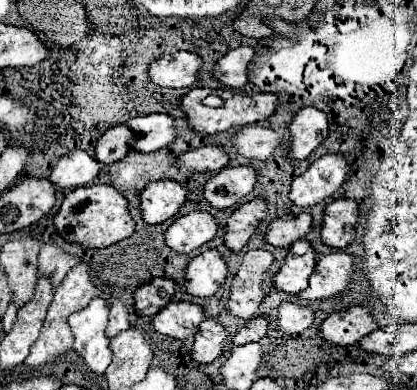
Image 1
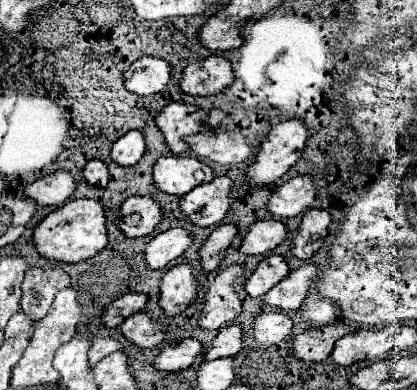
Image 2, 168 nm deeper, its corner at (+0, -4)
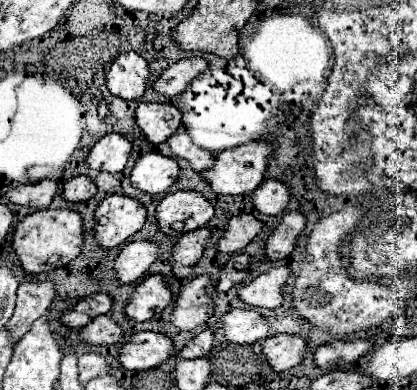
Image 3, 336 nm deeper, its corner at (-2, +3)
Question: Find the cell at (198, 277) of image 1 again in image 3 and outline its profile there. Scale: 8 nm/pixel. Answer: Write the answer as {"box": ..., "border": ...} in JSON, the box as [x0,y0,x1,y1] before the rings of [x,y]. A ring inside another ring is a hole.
{"box":[124,276,172,322],"border":[[[148,276],[132,292],[130,300],[124,306],[124,316],[132,322],[146,322],[156,312],[162,312],[172,302],[172,294],[166,288],[162,276]]]}

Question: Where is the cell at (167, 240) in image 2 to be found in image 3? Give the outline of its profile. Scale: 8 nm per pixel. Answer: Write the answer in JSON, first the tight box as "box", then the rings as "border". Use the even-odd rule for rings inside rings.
{"box":[114,240,158,284],"border":[[[142,240],[124,244],[120,254],[114,258],[114,274],[118,284],[138,282],[156,258],[158,258],[158,246],[154,242]]]}

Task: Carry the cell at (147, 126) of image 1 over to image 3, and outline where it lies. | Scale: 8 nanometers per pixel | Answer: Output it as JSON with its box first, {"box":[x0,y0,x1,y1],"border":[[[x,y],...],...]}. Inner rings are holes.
{"box":[86,134,132,172],"border":[[[106,134],[90,150],[86,164],[90,170],[122,172],[130,152],[132,152],[132,142],[126,140],[122,134]]]}

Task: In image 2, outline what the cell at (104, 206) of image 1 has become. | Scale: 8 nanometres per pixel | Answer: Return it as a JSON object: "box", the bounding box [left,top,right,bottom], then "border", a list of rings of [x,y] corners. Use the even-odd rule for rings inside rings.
{"box":[34,199,108,263],"border":[[[72,199],[60,209],[52,211],[42,223],[34,229],[34,243],[42,257],[52,261],[76,263],[98,255],[108,245],[108,229],[106,229],[106,209],[96,199]]]}

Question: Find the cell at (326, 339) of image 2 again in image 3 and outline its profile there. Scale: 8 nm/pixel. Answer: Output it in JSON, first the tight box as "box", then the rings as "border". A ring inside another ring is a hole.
{"box":[262,334,306,372],"border":[[[290,334],[266,338],[262,346],[262,354],[266,356],[268,366],[274,372],[284,372],[292,366],[298,366],[304,358],[304,352],[306,352],[306,340]]]}

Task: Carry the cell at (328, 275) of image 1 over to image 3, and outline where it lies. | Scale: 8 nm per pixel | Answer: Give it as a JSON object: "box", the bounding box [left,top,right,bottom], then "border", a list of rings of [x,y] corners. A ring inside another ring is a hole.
{"box":[238,268,290,308],"border":[[[272,268],[252,282],[238,288],[238,298],[250,308],[278,308],[284,300],[282,288],[290,276],[290,268]]]}

